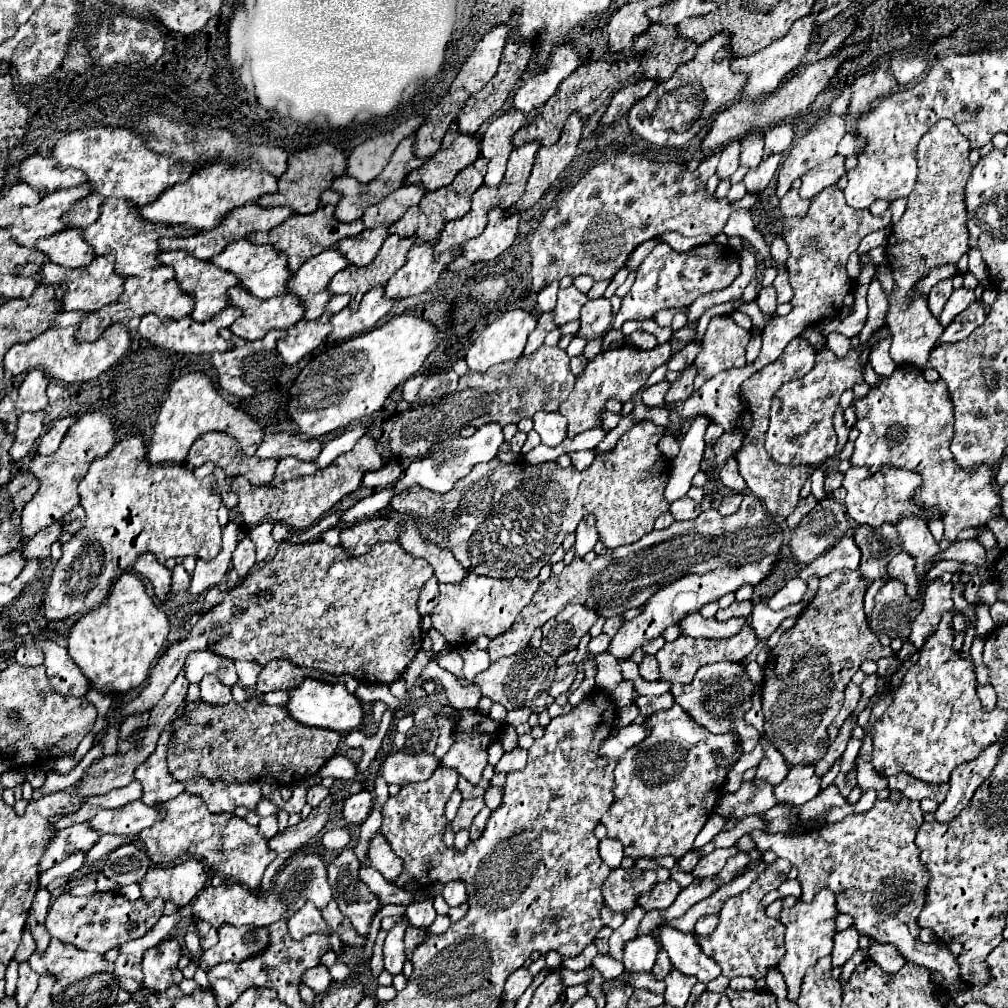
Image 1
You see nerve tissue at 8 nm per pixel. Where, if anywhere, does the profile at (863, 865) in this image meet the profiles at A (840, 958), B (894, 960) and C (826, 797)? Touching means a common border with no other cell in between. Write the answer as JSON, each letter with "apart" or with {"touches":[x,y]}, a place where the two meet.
{"A":{"touches":[857,930]},"B":{"touches":[895,946]},"C":{"touches":[833,822]}}

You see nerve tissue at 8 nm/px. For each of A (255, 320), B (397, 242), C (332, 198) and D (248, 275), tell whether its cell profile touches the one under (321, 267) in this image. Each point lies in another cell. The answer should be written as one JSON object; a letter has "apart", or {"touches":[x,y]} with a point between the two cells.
{"A":{"touches":[299,300]},"B":{"touches":[333,277]},"C":{"touches":[313,256]},"D":{"touches":[289,281]}}

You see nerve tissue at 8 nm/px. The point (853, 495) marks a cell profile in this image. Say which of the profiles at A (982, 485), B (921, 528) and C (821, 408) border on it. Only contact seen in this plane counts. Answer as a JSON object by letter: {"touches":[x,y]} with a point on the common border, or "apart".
{"A":{"touches":[897,468]},"B":{"touches":[908,516]},"C":"apart"}

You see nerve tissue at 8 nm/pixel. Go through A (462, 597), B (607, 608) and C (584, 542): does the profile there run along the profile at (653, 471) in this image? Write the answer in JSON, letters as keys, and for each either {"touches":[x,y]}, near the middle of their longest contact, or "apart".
{"A":{"touches":[501,577]},"B":{"touches":[630,544]},"C":{"touches":[596,524]}}

